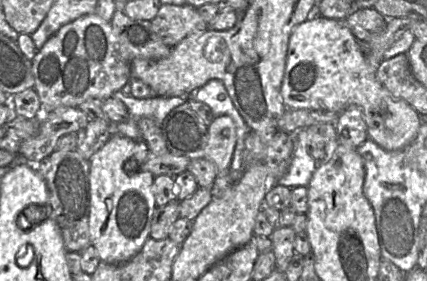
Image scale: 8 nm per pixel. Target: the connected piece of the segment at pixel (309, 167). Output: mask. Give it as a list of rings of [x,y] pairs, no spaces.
[[[296,134],[294,136],[295,145],[288,171],[277,182],[278,185],[290,189],[300,186],[307,187],[316,169],[316,161],[305,147],[296,143]]]

